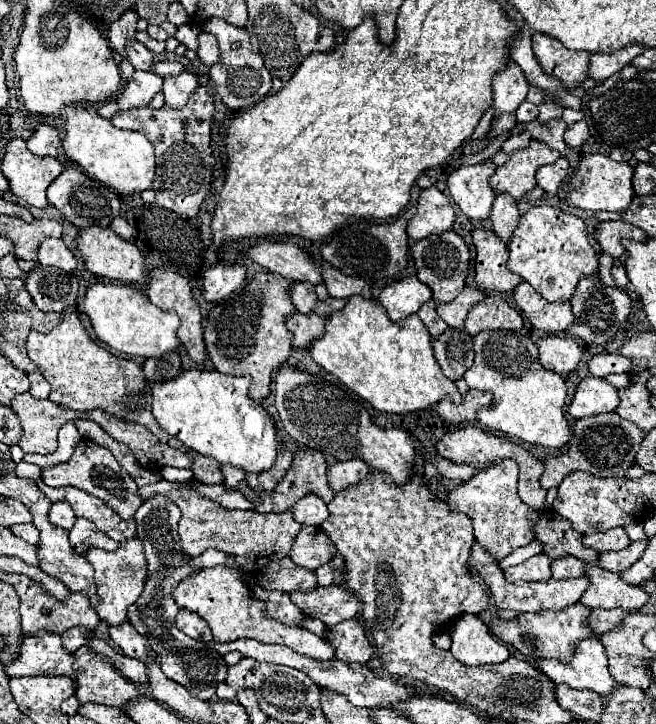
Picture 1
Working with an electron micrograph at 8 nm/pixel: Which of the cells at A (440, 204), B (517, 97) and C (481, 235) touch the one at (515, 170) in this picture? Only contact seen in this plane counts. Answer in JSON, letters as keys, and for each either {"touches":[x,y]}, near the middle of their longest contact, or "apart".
{"A":"apart","B":"apart","C":"apart"}

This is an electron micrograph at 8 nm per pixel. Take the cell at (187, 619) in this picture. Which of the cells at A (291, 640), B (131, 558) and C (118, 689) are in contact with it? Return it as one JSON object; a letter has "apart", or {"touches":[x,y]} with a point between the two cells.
{"A":{"touches":[202,619]},"B":"apart","C":"apart"}

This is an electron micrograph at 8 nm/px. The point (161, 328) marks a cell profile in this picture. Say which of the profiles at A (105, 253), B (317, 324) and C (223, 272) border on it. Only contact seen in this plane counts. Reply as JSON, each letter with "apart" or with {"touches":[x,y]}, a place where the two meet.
{"A":{"touches":[118,282]},"B":"apart","C":"apart"}

